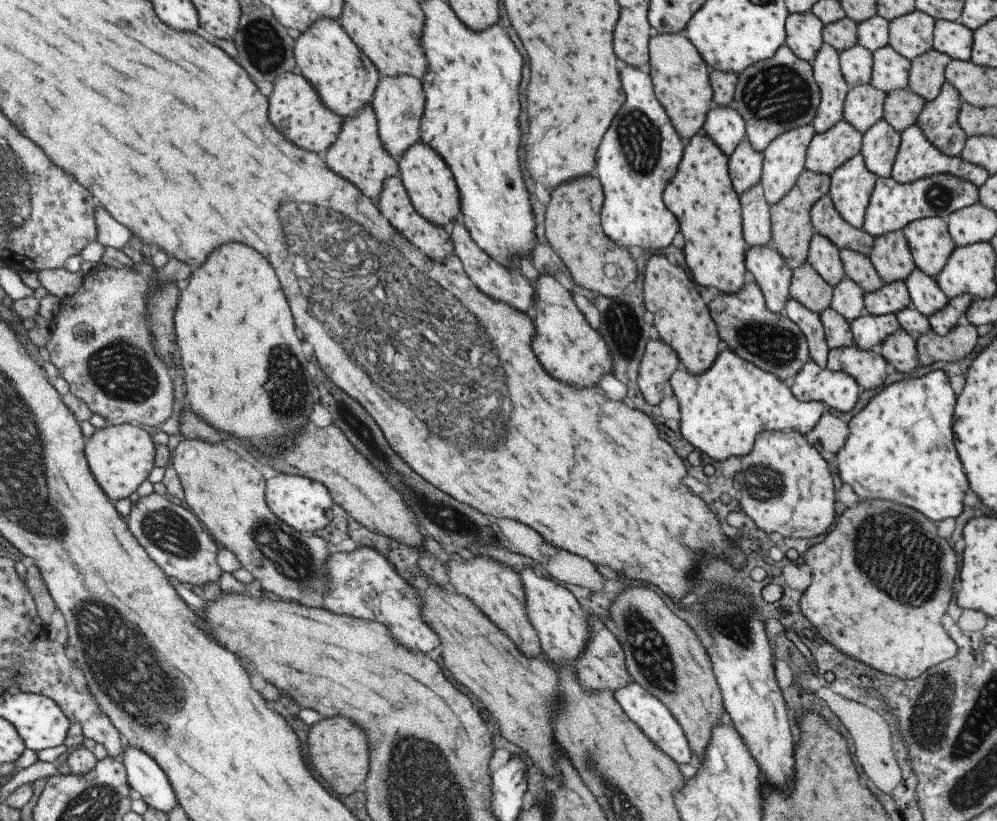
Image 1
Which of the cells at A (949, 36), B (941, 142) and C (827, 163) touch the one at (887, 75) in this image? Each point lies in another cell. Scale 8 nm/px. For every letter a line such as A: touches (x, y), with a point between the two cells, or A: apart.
A: apart
B: apart
C: apart

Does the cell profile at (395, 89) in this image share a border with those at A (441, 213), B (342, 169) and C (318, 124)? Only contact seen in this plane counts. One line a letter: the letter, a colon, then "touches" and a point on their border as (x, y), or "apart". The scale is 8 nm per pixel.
A: touches (406, 149)
B: touches (378, 136)
C: apart

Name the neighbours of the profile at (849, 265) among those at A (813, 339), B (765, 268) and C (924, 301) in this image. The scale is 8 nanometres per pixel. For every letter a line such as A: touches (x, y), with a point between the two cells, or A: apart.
A: apart
B: apart
C: apart

